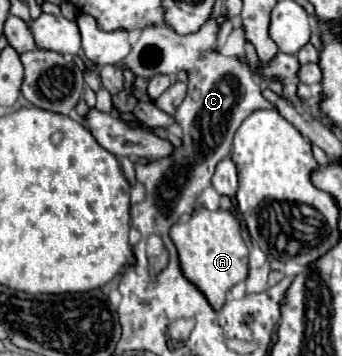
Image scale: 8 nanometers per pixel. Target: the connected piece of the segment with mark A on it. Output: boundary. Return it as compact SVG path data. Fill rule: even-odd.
M197 209L187 223L175 223L169 231L177 251L185 277L195 283L213 309L221 309L227 291L247 277L249 249L241 237L241 227L231 211Z

